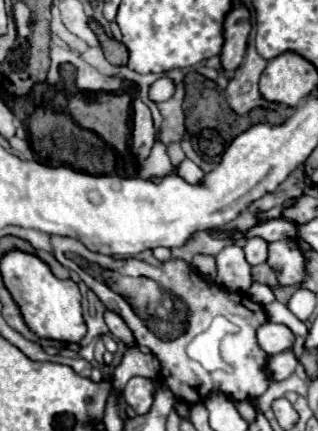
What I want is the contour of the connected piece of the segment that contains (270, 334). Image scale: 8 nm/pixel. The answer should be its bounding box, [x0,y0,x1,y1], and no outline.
[256,321,294,355]

